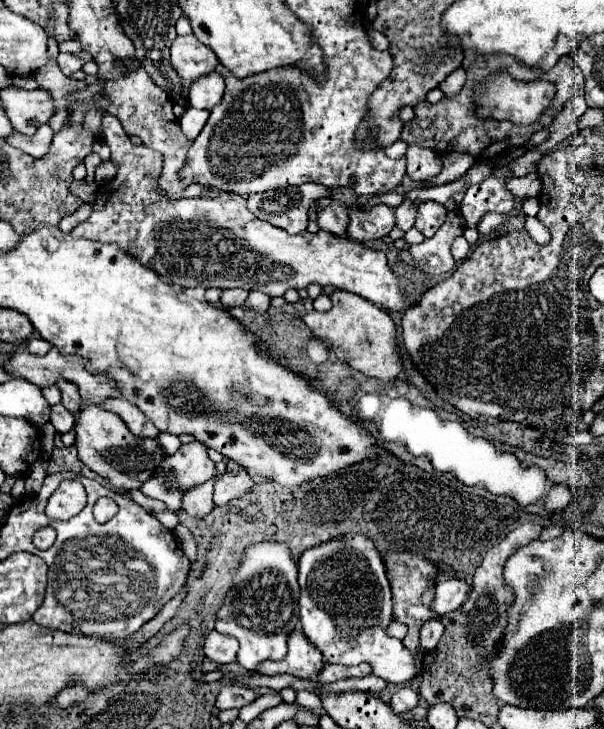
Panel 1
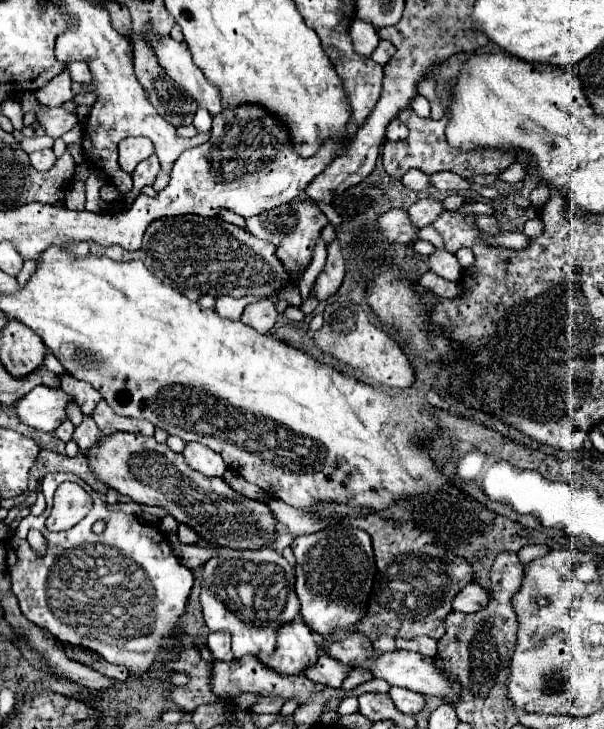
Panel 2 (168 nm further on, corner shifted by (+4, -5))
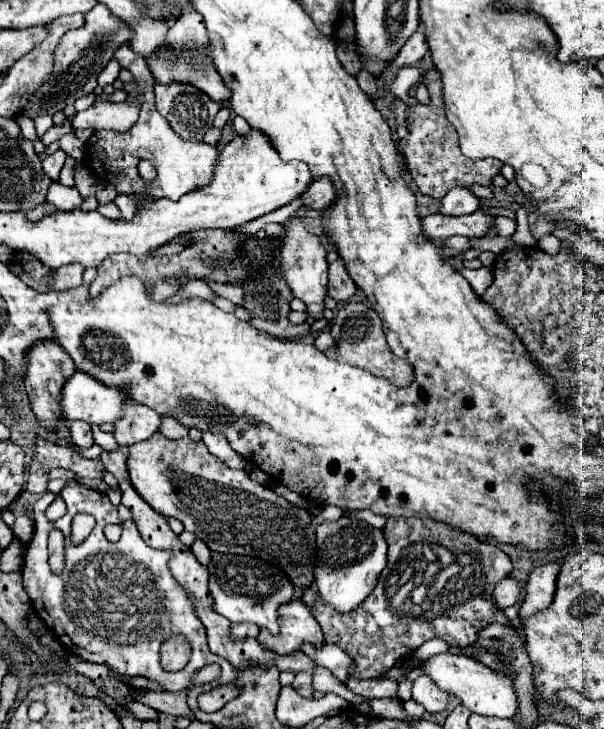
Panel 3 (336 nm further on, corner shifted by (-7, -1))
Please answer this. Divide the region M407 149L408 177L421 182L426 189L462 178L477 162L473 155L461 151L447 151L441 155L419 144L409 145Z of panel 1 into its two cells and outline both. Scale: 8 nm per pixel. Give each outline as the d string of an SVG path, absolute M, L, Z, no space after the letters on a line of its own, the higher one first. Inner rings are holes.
M419 144L407 147L407 174L412 181L424 182L440 174L443 167L441 154Z
M450 151L441 155L442 171L430 180L422 182L423 188L436 187L451 183L462 176L477 162L474 156L461 151Z

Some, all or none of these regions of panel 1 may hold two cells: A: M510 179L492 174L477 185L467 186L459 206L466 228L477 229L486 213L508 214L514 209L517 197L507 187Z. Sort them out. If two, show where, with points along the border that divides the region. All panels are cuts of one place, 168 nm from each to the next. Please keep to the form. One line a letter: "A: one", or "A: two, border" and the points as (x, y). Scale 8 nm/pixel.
A: one

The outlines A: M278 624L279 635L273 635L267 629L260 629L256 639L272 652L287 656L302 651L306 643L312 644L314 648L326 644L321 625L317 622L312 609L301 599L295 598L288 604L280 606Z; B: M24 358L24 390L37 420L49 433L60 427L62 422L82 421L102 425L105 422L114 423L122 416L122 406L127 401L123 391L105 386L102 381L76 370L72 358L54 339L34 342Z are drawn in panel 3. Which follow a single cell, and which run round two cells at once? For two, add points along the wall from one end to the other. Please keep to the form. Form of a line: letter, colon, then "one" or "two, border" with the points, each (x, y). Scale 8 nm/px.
A: one
B: two, border (76, 371), (62, 384), (59, 393), (58, 406), (64, 421)

